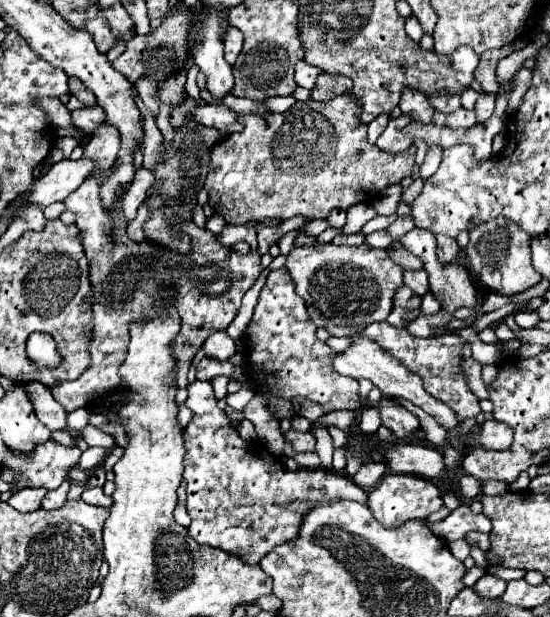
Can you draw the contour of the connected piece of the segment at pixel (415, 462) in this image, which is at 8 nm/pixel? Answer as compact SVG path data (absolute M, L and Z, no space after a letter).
M400 443L390 447L384 455L394 473L410 473L432 481L444 475L444 455L436 449Z

